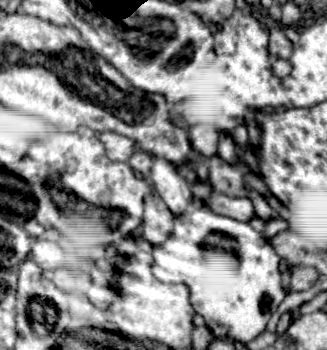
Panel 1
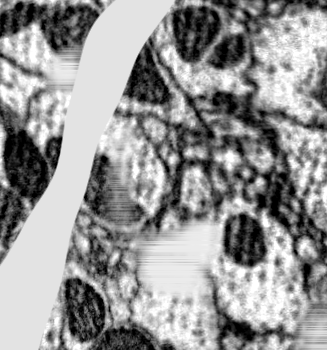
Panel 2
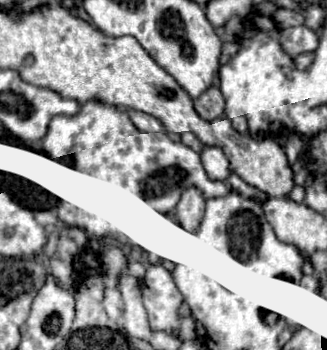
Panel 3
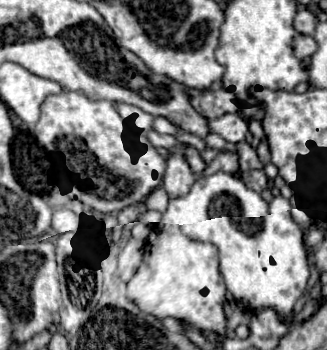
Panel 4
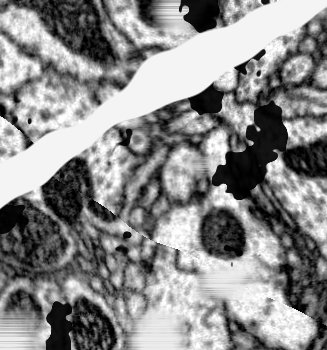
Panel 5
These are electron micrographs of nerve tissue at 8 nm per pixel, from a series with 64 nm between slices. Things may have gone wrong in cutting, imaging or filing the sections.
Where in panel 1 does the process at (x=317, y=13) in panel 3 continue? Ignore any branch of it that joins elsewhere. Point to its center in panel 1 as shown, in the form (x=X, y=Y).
(x=290, y=11)

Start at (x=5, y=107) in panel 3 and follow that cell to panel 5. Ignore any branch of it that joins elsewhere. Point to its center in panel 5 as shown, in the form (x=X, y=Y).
(x=4, y=62)

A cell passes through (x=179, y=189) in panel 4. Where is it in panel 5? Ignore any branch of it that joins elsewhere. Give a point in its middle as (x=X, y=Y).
(x=186, y=168)

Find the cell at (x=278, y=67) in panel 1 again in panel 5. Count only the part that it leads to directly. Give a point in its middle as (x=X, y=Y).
(x=295, y=70)

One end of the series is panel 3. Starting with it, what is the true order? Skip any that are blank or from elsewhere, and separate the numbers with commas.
3, 1, 4, 2, 5

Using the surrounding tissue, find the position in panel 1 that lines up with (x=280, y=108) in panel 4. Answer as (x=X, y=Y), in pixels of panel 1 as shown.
(x=259, y=125)

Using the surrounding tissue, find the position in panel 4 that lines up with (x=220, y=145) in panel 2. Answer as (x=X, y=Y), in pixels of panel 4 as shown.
(x=205, y=127)

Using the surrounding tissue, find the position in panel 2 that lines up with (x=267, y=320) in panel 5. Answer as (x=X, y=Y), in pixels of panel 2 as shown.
(x=262, y=306)

